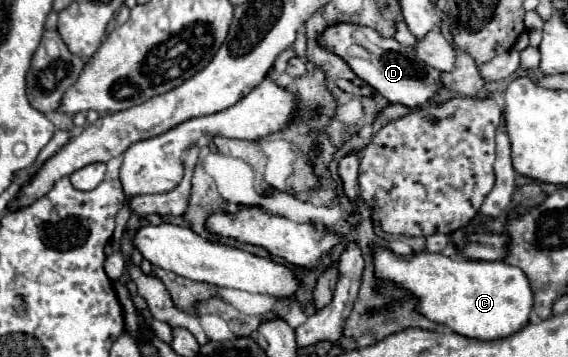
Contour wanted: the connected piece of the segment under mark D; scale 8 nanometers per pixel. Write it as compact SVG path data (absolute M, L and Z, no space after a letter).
M337 22L333 26L327 26L317 42L319 46L343 58L361 80L365 80L373 90L377 90L389 102L399 102L409 108L417 108L419 104L425 104L439 88L441 80L435 68L431 66L427 68L427 64L423 64L411 50L407 50L393 38L381 36L377 30L369 26Z

